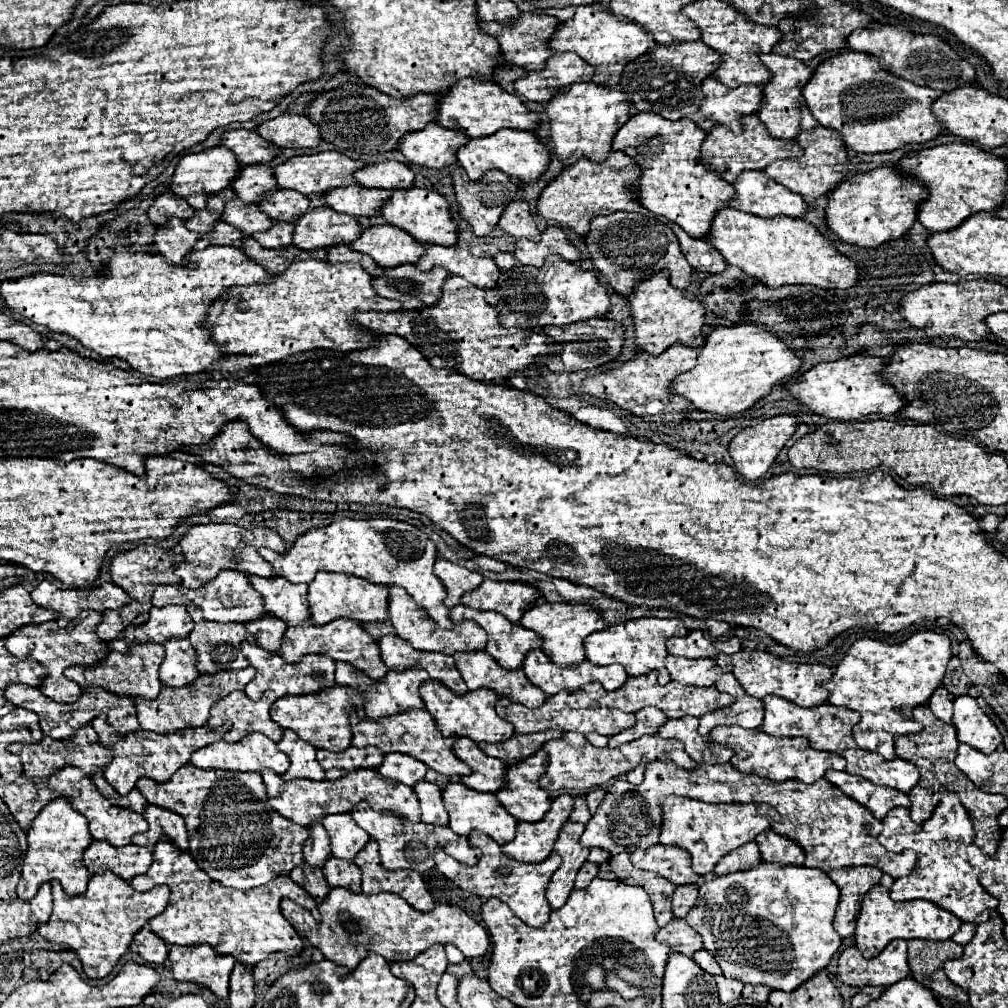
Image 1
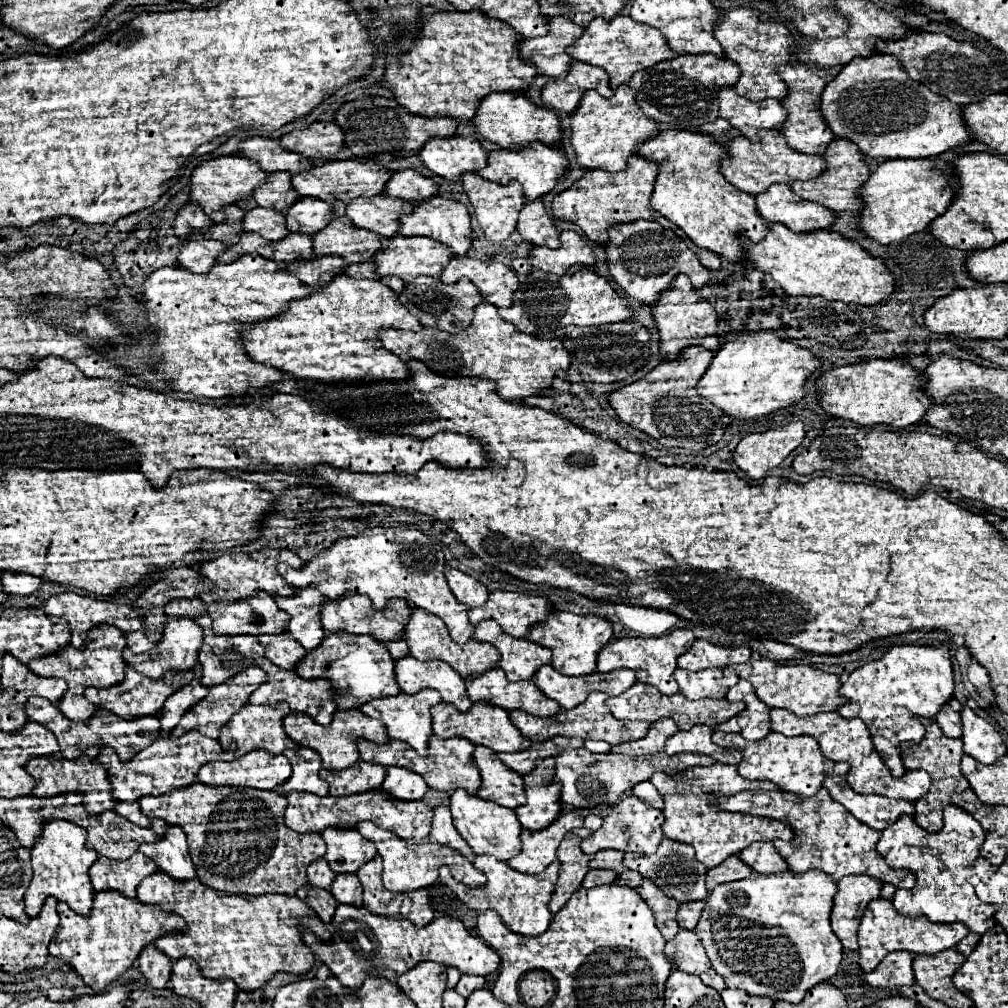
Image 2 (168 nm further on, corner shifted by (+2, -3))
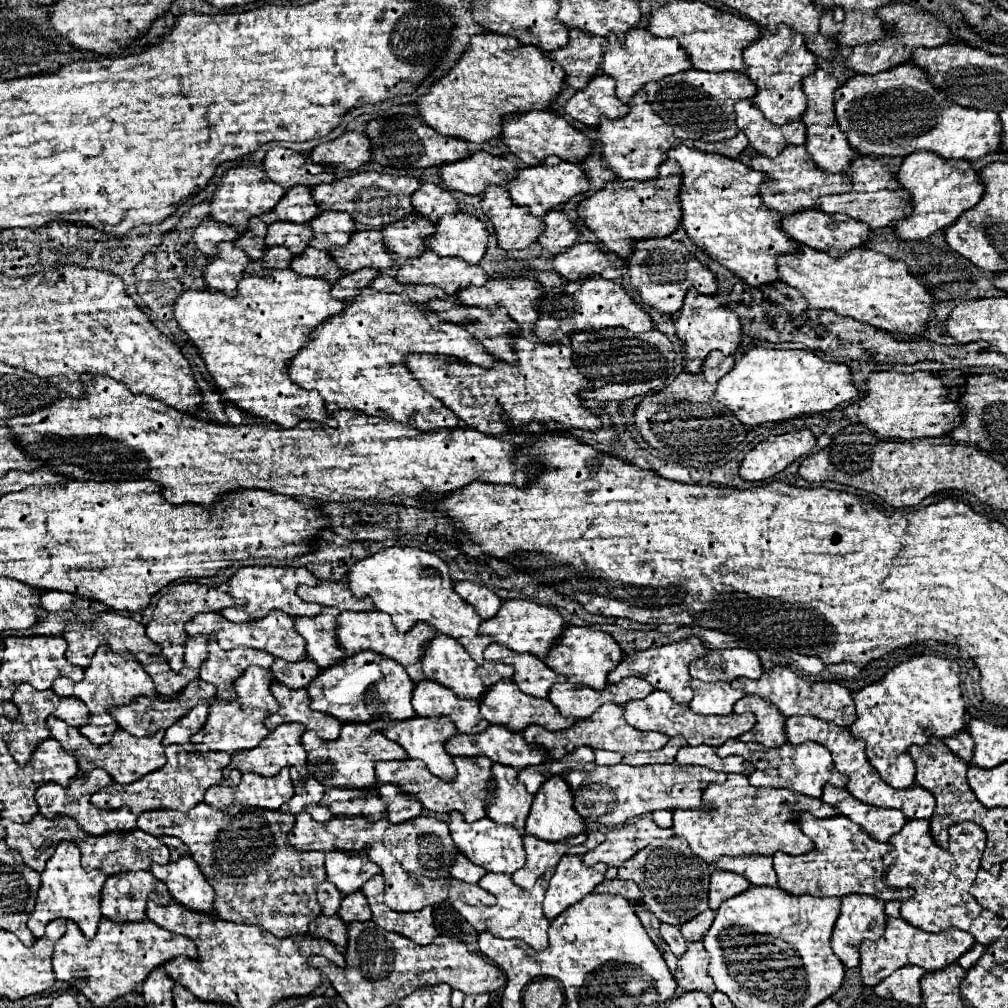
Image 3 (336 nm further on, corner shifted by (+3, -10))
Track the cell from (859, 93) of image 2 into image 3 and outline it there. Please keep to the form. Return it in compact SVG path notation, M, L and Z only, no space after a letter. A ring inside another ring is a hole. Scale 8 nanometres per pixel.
M904 62L890 70L878 74L856 74L848 78L834 92L834 110L838 118L838 126L848 134L850 146L864 156L908 156L918 150L934 152L942 158L952 160L976 160L984 154L996 152L1000 148L1000 118L996 112L978 112L972 108L962 108L944 98L940 90L936 90L926 72L918 66Z

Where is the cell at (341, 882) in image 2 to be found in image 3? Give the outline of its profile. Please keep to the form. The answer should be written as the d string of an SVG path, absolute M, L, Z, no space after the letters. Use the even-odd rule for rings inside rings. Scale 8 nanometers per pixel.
M354 892L354 894L346 894L342 898L342 904L338 908L338 916L344 920L344 922L354 922L354 920L370 920L372 914L370 914L370 908L368 908L368 902L364 898L362 892Z

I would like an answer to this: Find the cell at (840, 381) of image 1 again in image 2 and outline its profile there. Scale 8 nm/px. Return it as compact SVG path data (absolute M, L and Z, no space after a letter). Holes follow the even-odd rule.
M869 359L867 363L835 367L817 381L821 389L821 407L841 419L849 419L857 425L891 425L895 429L905 429L909 425L921 423L933 399L923 391L923 373L907 363L895 359Z

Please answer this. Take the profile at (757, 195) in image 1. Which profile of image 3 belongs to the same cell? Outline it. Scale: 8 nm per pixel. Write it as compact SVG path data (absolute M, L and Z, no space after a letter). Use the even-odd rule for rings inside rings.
M816 208L784 214L782 216L782 230L792 240L796 240L800 244L806 244L810 248L824 250L824 252L834 248L834 256L840 256L850 248L862 246L868 240L868 232L870 232L870 228L864 222L858 222L858 220L854 220L850 216L844 216L844 214L826 214L826 212L820 212Z

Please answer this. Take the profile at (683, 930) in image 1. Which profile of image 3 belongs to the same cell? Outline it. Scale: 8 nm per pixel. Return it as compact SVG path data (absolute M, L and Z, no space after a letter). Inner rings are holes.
M702 942L690 944L688 950L678 958L674 980L682 990L702 990L706 994L714 992L714 982L708 974L708 952Z

